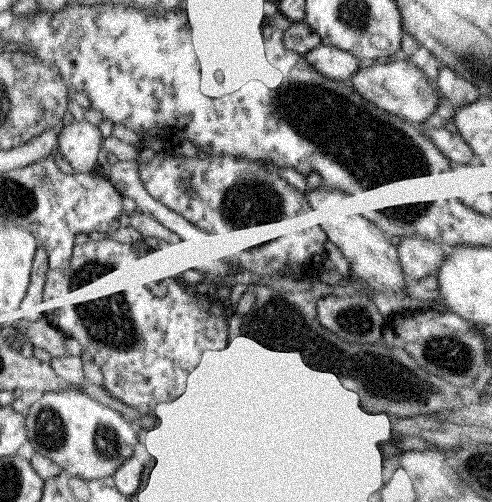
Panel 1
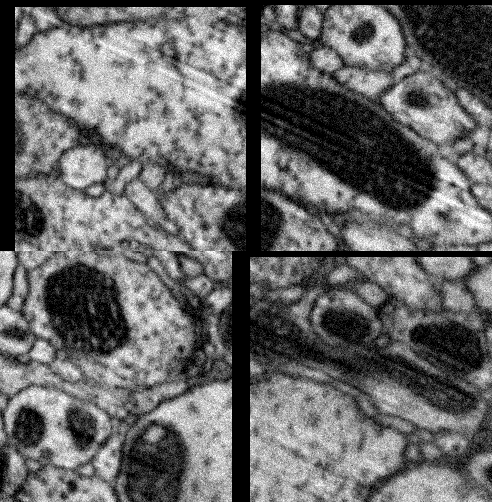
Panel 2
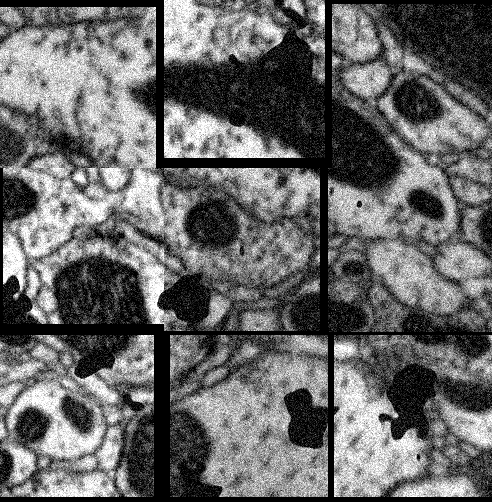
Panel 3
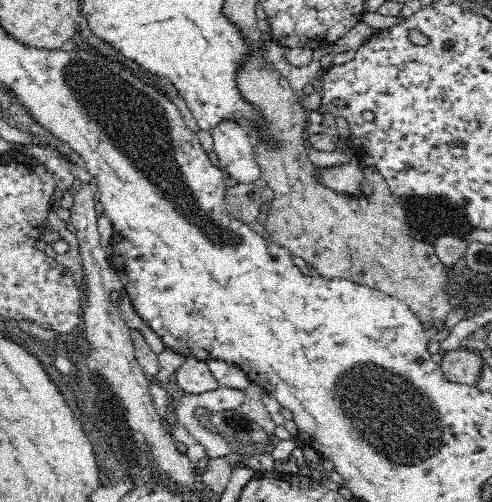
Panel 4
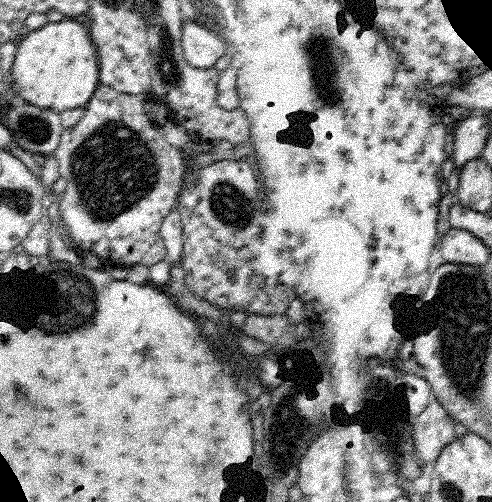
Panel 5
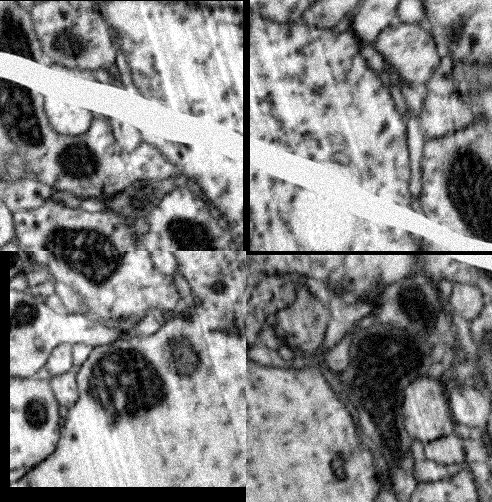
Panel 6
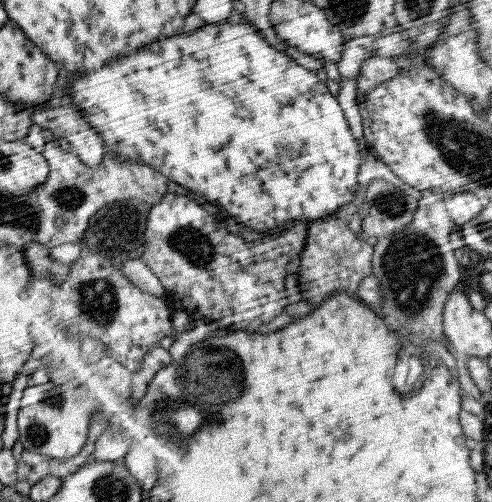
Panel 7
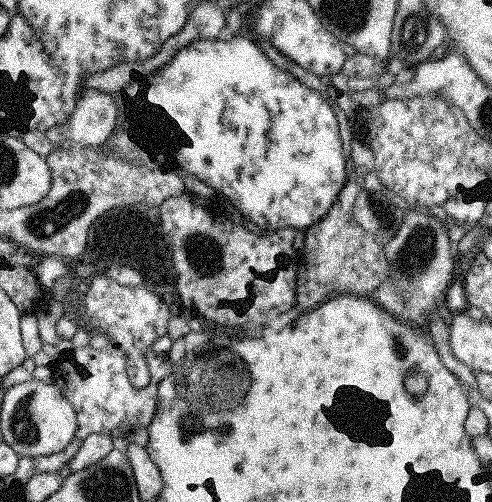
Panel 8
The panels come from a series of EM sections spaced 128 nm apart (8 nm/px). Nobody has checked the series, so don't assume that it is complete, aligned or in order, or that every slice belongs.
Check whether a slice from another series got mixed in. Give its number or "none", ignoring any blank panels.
4

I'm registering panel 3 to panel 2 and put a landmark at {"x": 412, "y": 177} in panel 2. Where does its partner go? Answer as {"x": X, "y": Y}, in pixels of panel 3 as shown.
{"x": 398, "y": 169}

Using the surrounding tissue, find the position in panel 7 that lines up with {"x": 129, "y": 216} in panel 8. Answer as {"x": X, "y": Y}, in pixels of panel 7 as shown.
{"x": 124, "y": 212}

